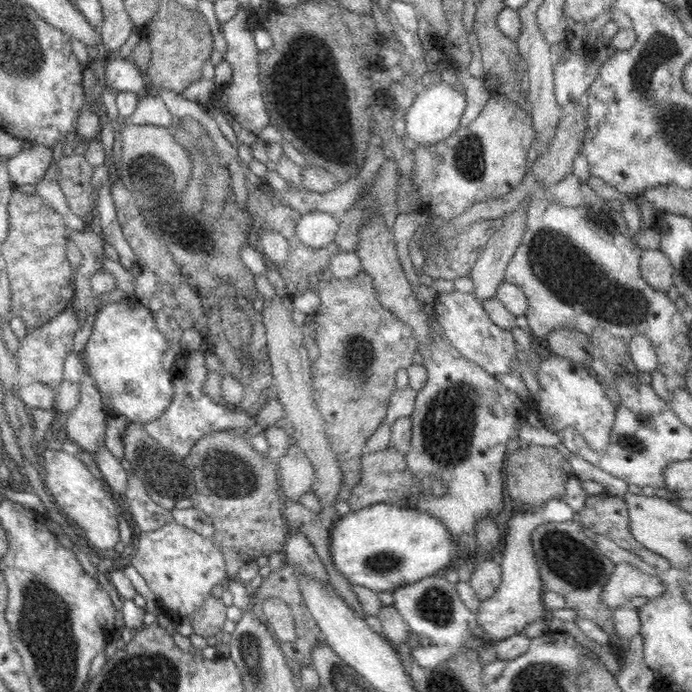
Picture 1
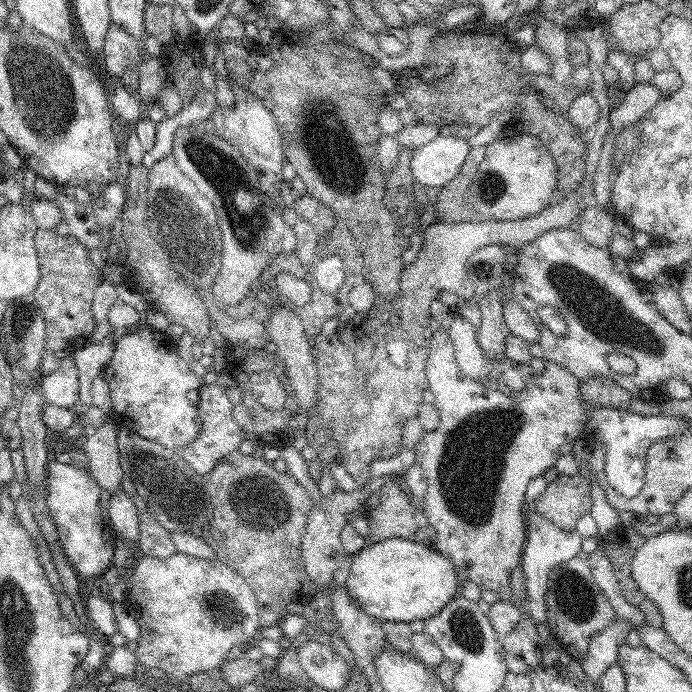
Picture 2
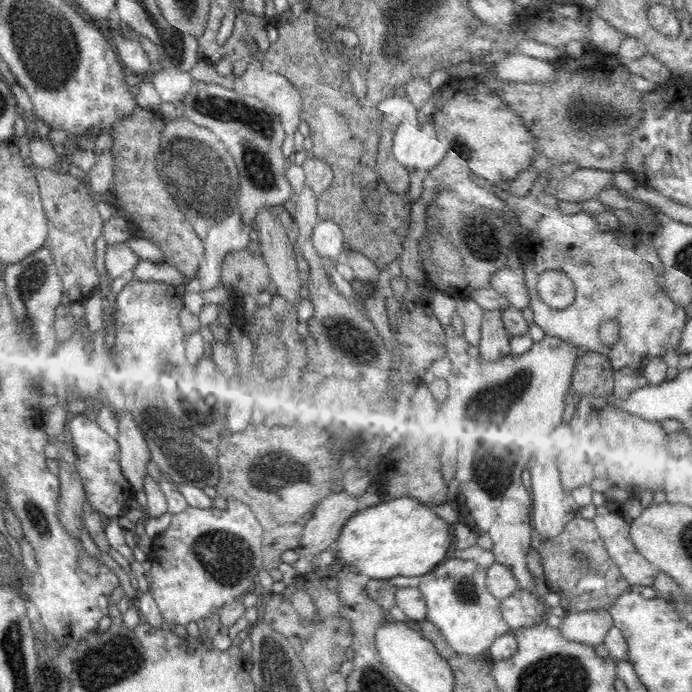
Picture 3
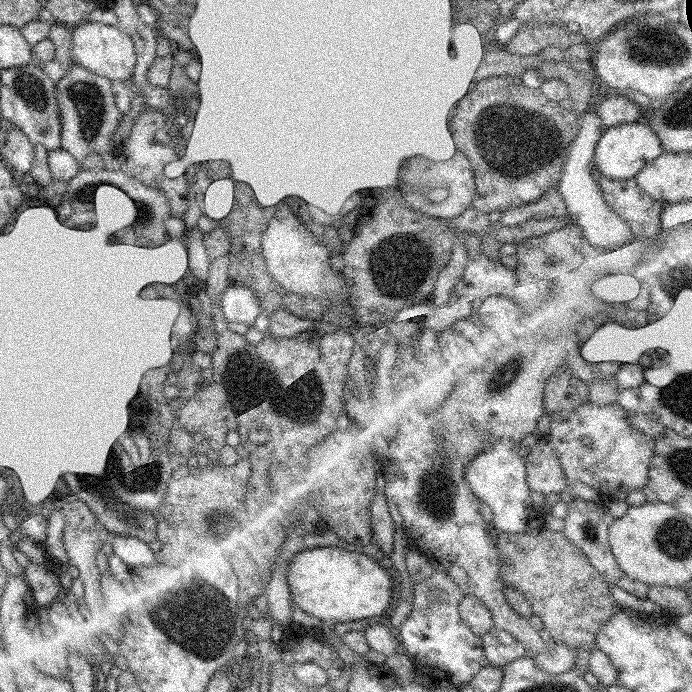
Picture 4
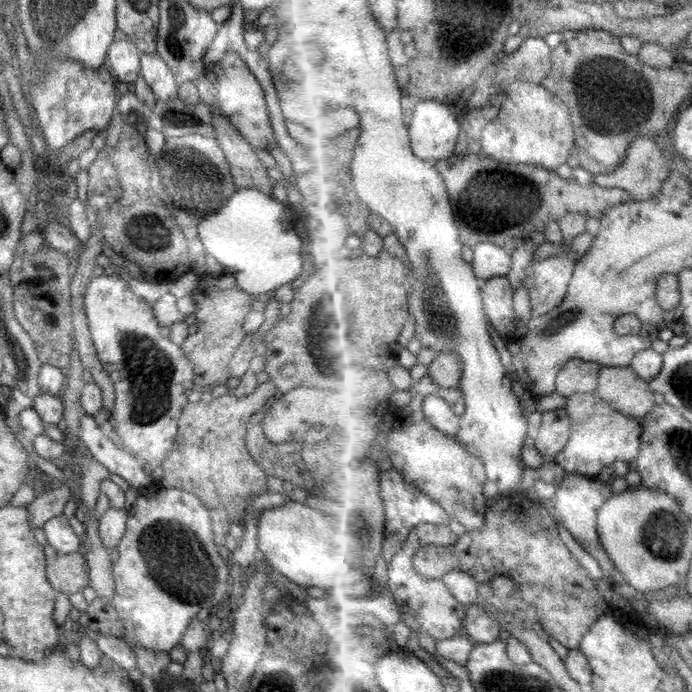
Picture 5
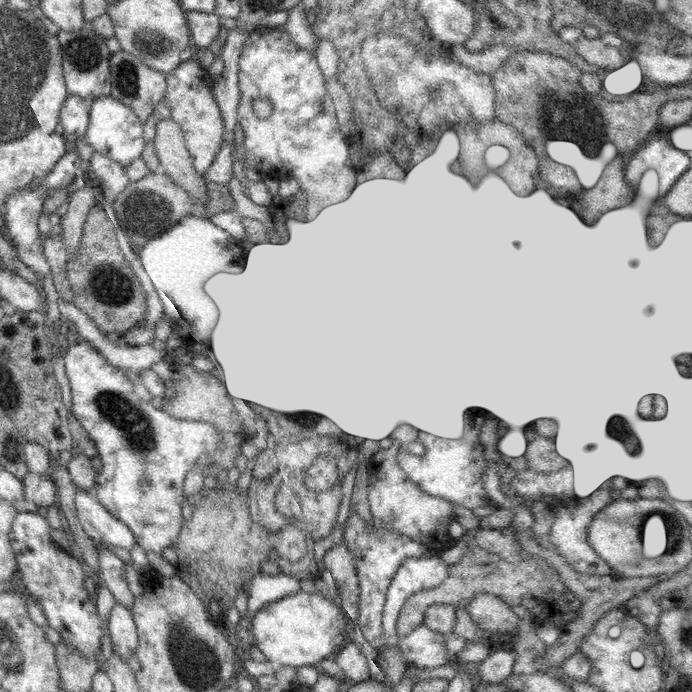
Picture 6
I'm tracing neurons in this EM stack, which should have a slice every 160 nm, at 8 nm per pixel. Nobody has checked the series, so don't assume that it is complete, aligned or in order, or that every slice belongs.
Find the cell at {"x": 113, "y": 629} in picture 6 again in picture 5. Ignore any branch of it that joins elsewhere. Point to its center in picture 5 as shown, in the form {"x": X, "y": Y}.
{"x": 112, "y": 525}

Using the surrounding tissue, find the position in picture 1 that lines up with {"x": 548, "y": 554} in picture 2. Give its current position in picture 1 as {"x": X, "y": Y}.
{"x": 533, "y": 520}

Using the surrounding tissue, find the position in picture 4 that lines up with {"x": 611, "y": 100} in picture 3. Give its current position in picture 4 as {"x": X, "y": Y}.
{"x": 522, "y": 126}

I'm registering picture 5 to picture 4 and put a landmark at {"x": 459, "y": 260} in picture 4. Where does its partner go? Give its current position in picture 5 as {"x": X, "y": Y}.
{"x": 545, "y": 212}

